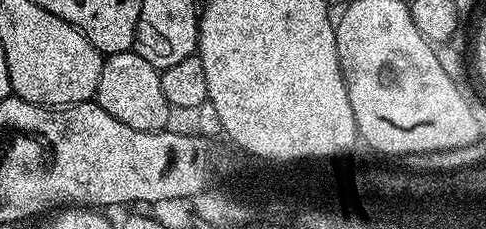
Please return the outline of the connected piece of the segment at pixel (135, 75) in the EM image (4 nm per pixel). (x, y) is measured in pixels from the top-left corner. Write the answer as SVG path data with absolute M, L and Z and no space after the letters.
M133 50L110 54L102 61L95 101L107 112L111 112L115 120L127 124L127 128L163 130L170 125L171 107L167 96L163 96L161 71Z

